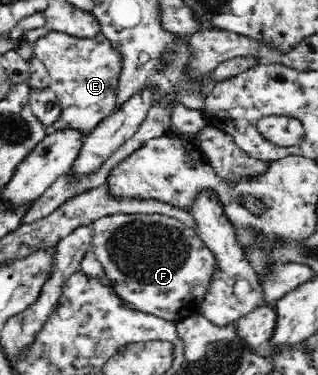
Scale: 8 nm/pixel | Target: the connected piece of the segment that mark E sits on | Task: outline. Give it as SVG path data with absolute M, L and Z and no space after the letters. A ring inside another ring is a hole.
M49 31L34 43L36 59L47 68L52 80L50 90L56 93L63 116L49 133L73 127L89 134L105 118L112 116L117 105L117 88L121 71L124 70L124 52L107 38L97 32L95 36L79 36L59 31Z

